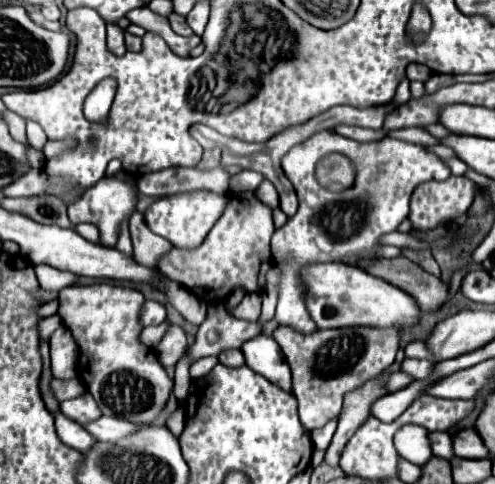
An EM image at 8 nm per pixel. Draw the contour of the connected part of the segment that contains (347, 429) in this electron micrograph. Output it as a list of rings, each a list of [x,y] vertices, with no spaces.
[[[395,362],[393,366],[389,366],[389,370],[385,374],[381,374],[379,378],[373,378],[369,382],[365,382],[365,386],[349,392],[345,396],[345,402],[343,402],[343,416],[339,420],[339,428],[333,436],[333,442],[329,444],[327,448],[327,454],[325,454],[325,462],[331,466],[331,468],[337,468],[339,466],[339,458],[341,458],[341,450],[343,446],[349,442],[349,438],[355,434],[357,426],[361,426],[361,422],[365,422],[365,418],[369,418],[369,406],[373,400],[385,396],[387,392],[381,390],[381,382],[399,370],[399,364]]]

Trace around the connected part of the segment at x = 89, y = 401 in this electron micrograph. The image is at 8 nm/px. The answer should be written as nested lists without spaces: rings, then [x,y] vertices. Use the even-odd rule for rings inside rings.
[[[83,394],[79,398],[73,398],[73,400],[65,400],[61,404],[61,412],[67,414],[67,418],[79,422],[79,424],[87,424],[87,422],[93,422],[101,416],[101,410],[97,410],[97,404],[93,400],[93,396]]]

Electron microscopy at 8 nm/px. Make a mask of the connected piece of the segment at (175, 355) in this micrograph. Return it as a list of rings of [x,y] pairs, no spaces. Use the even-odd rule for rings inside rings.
[[[171,326],[169,332],[165,334],[165,338],[161,340],[161,346],[157,346],[157,358],[161,362],[161,366],[175,366],[177,360],[181,358],[181,354],[185,352],[187,346],[187,336],[183,332],[181,326]]]

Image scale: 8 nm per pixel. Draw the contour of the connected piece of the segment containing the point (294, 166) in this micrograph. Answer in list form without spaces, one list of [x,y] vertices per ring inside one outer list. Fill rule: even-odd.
[[[330,130],[317,132],[294,146],[281,160],[281,166],[295,186],[299,206],[295,215],[283,227],[276,229],[271,239],[273,260],[281,264],[275,320],[277,324],[291,326],[301,334],[311,334],[317,330],[317,324],[305,306],[307,292],[301,280],[301,270],[317,262],[343,262],[359,266],[361,262],[379,260],[375,256],[375,250],[381,248],[379,238],[395,232],[409,216],[409,200],[413,190],[429,180],[447,180],[451,170],[437,154],[429,152],[421,144],[395,138],[355,142]],[[331,152],[345,154],[357,170],[355,184],[343,192],[331,192],[319,186],[315,178],[317,158]]]

